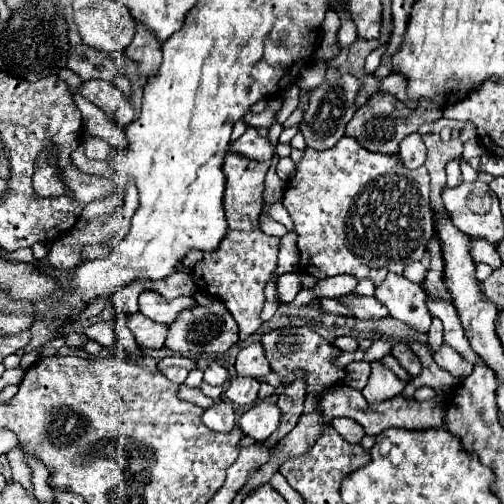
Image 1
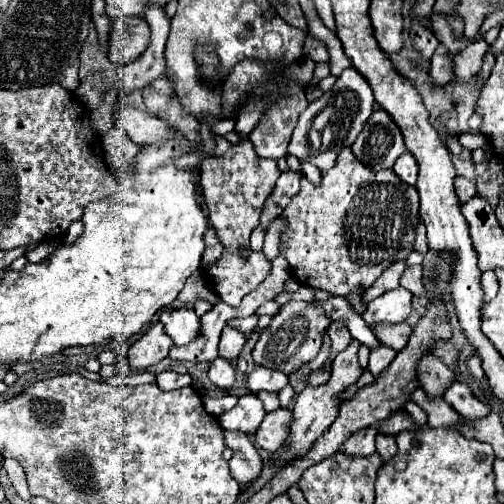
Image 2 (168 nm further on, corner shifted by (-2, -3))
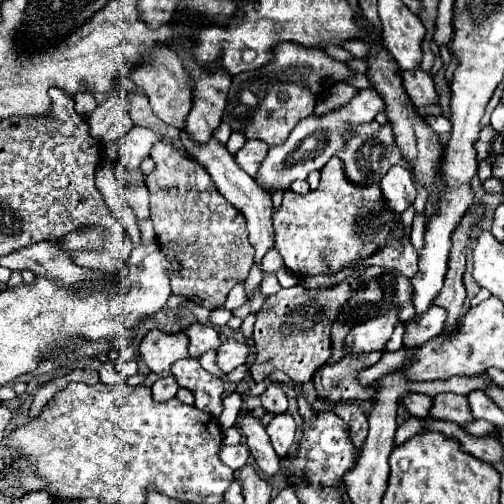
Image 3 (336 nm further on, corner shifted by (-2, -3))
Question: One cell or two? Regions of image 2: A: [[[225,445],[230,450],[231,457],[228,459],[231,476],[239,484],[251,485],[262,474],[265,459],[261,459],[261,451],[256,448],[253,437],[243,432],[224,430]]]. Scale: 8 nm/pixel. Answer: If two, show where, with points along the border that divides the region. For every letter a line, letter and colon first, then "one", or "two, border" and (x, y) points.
A: one

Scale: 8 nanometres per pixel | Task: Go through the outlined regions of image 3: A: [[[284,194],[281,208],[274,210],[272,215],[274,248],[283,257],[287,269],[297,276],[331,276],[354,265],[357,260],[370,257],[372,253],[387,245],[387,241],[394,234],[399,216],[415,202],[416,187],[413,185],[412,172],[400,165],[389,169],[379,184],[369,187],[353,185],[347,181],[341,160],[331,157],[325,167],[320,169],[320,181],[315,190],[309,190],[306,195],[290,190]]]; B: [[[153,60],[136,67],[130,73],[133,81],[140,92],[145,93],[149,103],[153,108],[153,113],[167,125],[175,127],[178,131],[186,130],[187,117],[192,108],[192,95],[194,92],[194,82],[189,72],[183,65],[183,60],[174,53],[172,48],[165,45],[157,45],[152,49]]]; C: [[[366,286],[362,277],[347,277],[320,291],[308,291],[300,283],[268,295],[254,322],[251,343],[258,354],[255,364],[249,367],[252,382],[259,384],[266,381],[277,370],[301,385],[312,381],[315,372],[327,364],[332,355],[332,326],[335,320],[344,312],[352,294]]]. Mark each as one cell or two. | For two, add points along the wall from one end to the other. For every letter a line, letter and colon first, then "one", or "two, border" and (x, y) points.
A: two, border (379, 184), (382, 202), (398, 216)
B: one
C: one

